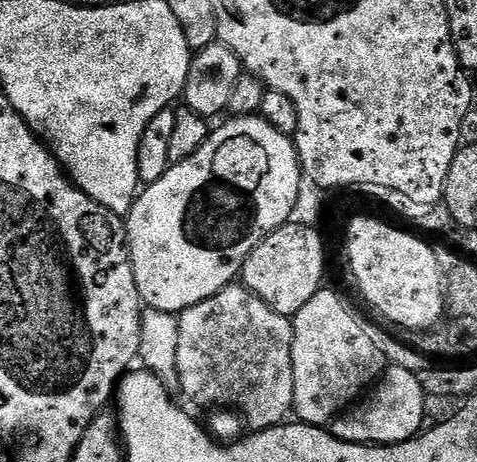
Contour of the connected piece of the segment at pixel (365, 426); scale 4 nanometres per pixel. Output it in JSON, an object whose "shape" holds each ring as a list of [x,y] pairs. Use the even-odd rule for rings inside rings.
{"shape":[[[388,364],[383,370],[382,377],[375,382],[373,388],[358,403],[350,406],[339,414],[329,426],[329,432],[345,443],[361,443],[362,445],[396,445],[408,441],[411,437],[419,436],[424,428],[423,416],[427,413],[429,398],[421,387],[418,372],[413,368],[406,369],[403,365]]]}

